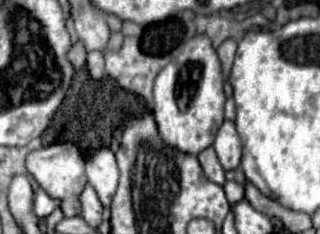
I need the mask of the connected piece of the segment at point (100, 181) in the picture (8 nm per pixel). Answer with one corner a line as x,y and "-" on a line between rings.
100,148
96,154
88,158
86,176
94,190
98,192
100,202
104,206
110,206
110,200
118,186
118,166
114,154
108,148

